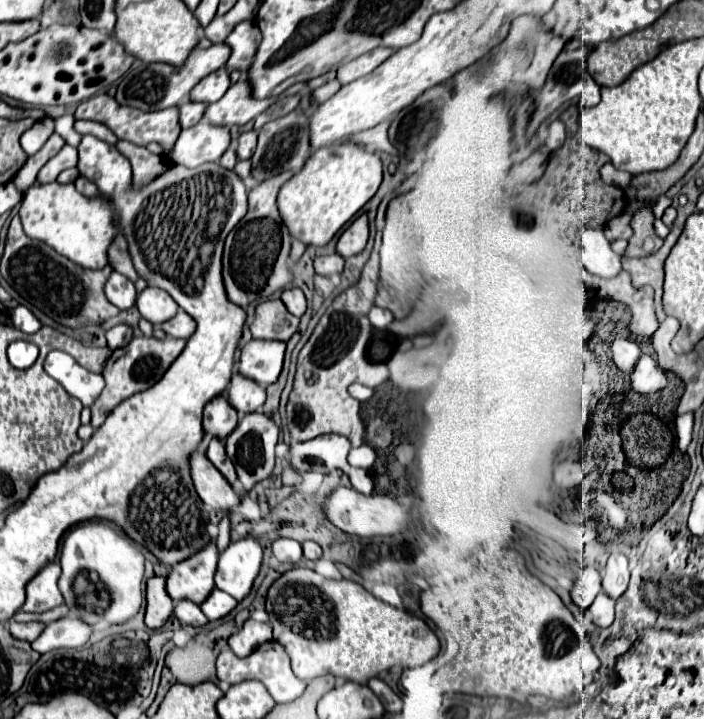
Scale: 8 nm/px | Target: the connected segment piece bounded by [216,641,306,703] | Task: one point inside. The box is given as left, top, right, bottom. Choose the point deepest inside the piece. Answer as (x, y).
(269, 663)

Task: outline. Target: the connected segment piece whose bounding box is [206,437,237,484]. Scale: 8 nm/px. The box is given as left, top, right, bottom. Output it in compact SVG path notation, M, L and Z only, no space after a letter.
M212 437L206 455L208 455L208 459L214 463L214 467L226 477L230 484L233 484L237 479L237 474L234 465L230 463L230 459L228 459L228 455L226 455L226 451L224 451L224 441Z

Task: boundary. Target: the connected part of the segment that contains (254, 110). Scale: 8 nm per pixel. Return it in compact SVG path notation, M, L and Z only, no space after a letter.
M240 79L238 83L230 85L226 95L218 99L218 103L210 103L202 121L208 121L212 125L244 125L250 119L258 117L262 111L266 111L270 105L274 105L278 97L274 99L254 99L250 95L250 85L246 79Z

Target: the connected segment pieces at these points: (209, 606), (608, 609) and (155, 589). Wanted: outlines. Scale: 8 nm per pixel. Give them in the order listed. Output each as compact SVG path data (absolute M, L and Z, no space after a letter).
M214 589L200 607L202 607L202 613L210 621L214 621L214 619L222 619L224 615L228 615L236 605L238 605L236 599L232 599L230 595L224 595L224 591L220 589Z
M598 593L588 611L598 627L610 627L614 621L614 599L610 599L606 593Z
M152 577L146 583L146 617L144 623L148 629L160 629L166 619L172 615L172 599L164 589L164 577Z

